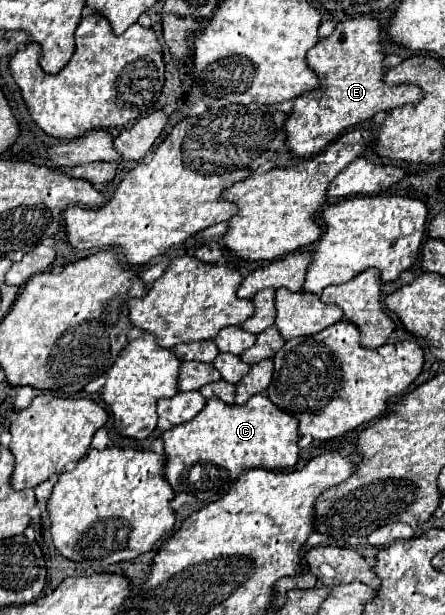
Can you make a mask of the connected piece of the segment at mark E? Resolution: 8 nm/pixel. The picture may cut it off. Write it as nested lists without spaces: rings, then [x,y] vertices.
[[[355,16],[355,18],[349,18],[345,22],[339,22],[331,36],[321,38],[307,52],[307,62],[319,74],[321,86],[317,90],[305,92],[301,96],[301,104],[299,104],[299,98],[297,98],[295,106],[293,106],[293,112],[289,114],[289,118],[285,122],[287,146],[295,156],[299,156],[299,158],[315,156],[315,154],[323,152],[327,148],[327,144],[333,142],[335,138],[339,138],[345,130],[361,124],[363,120],[373,118],[377,112],[391,110],[391,108],[397,108],[397,106],[403,106],[403,104],[415,104],[415,102],[419,102],[419,98],[423,98],[423,90],[417,84],[389,86],[387,82],[383,82],[387,68],[383,64],[385,52],[383,52],[381,34],[383,34],[383,28],[381,28],[377,18],[373,18],[373,16]]]

